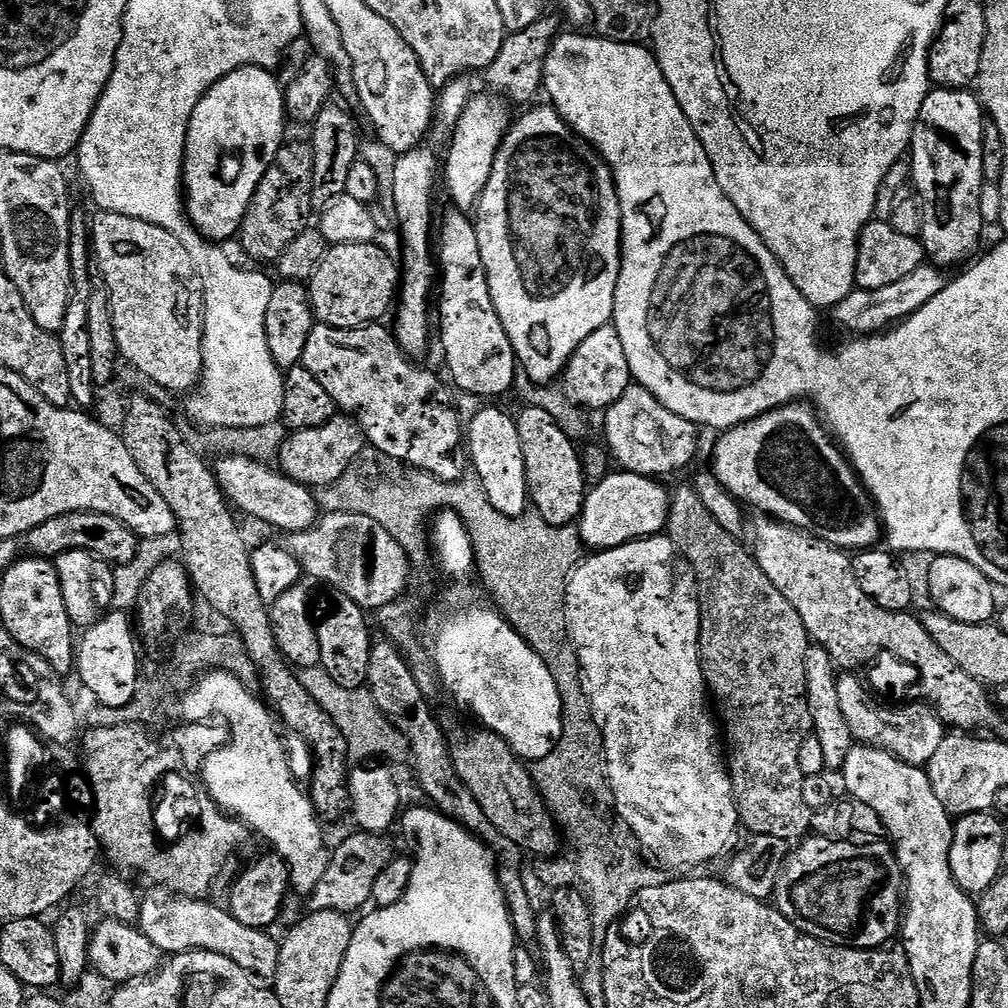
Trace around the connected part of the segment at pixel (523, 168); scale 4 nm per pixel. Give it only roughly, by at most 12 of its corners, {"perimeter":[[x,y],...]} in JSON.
{"perimeter":[[551,106],[474,209],[494,310],[551,384],[612,319],[620,203]]}

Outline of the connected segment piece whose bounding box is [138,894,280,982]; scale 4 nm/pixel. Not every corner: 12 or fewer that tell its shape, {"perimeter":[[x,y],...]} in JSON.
{"perimeter":[[144,896],[140,931],[161,953],[213,952],[275,981],[280,945],[227,907]]}

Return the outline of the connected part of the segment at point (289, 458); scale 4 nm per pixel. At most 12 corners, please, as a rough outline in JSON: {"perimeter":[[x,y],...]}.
{"perimeter":[[350,416],[285,435],[279,471],[319,490],[366,447]]}

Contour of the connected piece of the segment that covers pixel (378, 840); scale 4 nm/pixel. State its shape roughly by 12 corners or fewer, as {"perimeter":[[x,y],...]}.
{"perimeter":[[353,831],[328,856],[311,911],[353,914],[392,861],[388,836]]}

